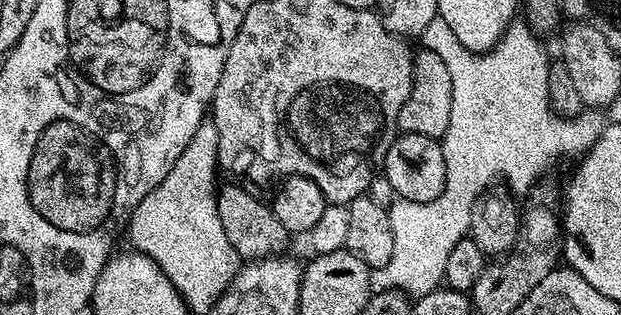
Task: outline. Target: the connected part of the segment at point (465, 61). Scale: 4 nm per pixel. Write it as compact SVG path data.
M435 18L422 31L420 44L430 48L448 66L452 74L452 118L448 130L440 143L444 150L446 185L432 202L412 202L401 198L389 205L392 226L392 258L383 268L376 268L370 274L370 287L374 290L397 288L411 298L426 296L434 292L445 281L446 259L452 254L452 246L460 242L470 231L470 221L475 219L476 205L480 197L491 187L493 180L503 180L511 193L526 192L542 176L542 171L557 156L585 154L602 137L603 113L598 110L583 110L577 116L561 116L550 104L548 98L548 74L550 64L542 61L542 44L525 18L511 20L501 40L488 52L469 52L452 34L448 22Z

